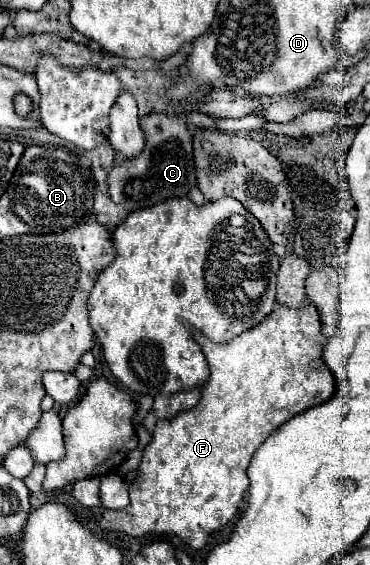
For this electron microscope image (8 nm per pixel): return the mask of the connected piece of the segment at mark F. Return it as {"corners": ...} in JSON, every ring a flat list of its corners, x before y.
{"corners":[[307,302,299,308,275,306,257,328,243,332,233,342,217,344,205,338,201,332,193,332,193,338,207,356,211,372,209,380,201,386,201,398,197,406,189,408,187,412,157,420,153,440,143,450,139,468,125,477,131,498,129,508,107,510,107,514,103,514,99,520,99,526,131,536,143,536,149,532,177,534,191,548,201,548,209,532,225,526,239,512,239,502,249,490,247,466,255,450,289,418,327,402,335,394,335,378,321,358,327,338,321,334,319,318,317,306]]}

